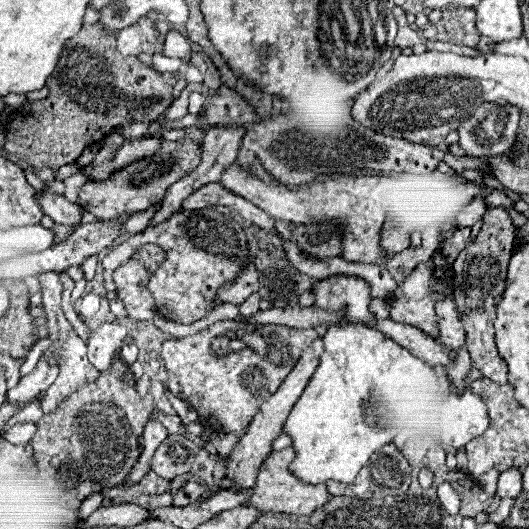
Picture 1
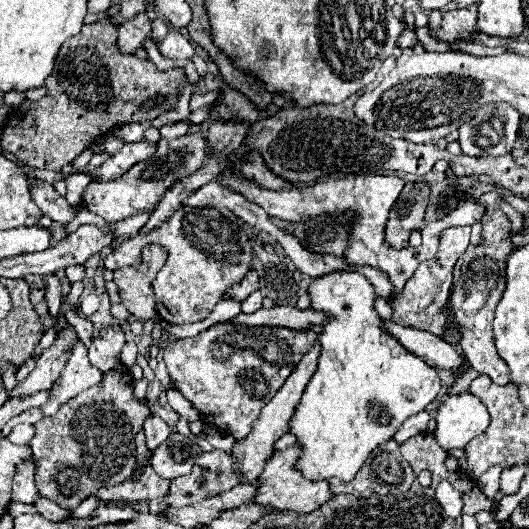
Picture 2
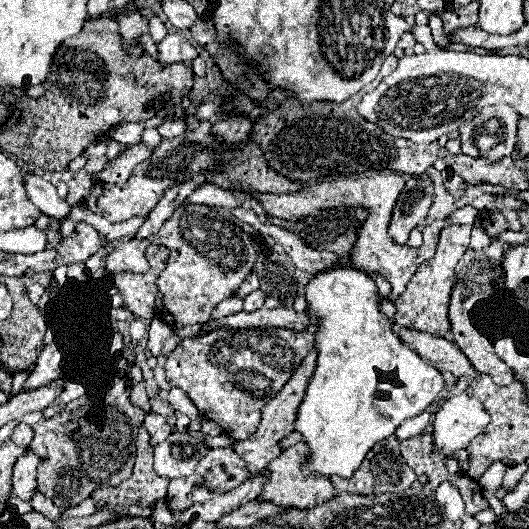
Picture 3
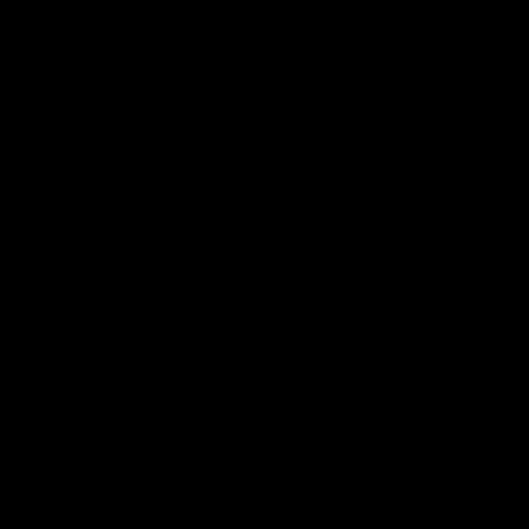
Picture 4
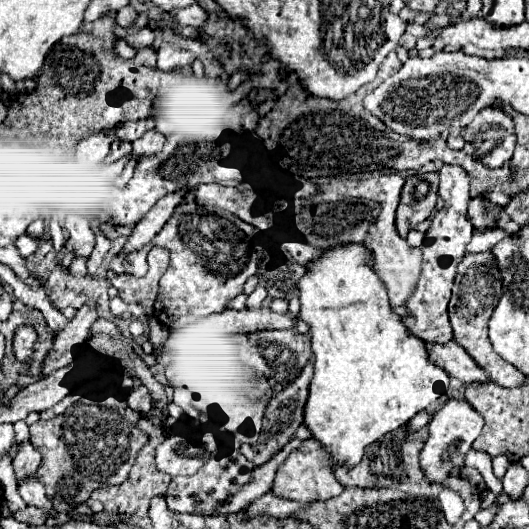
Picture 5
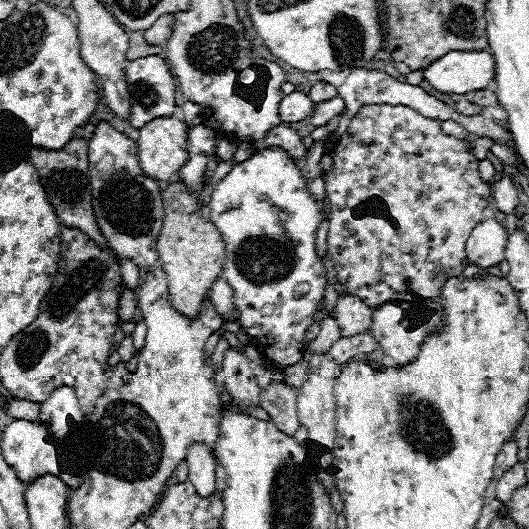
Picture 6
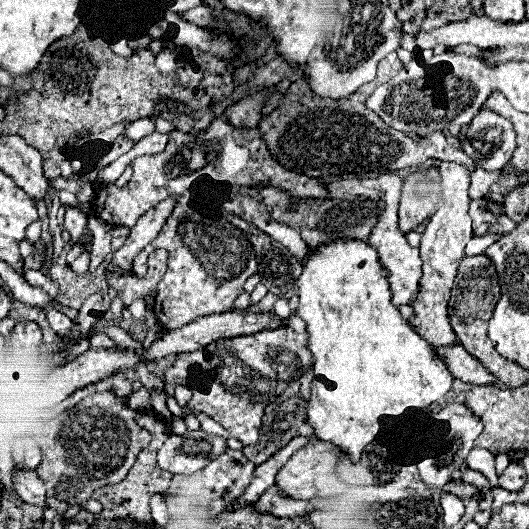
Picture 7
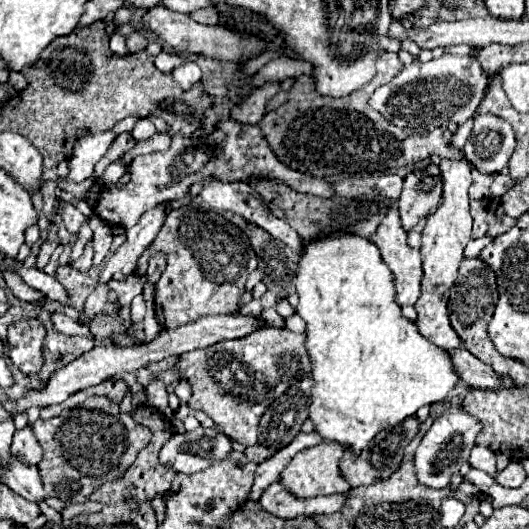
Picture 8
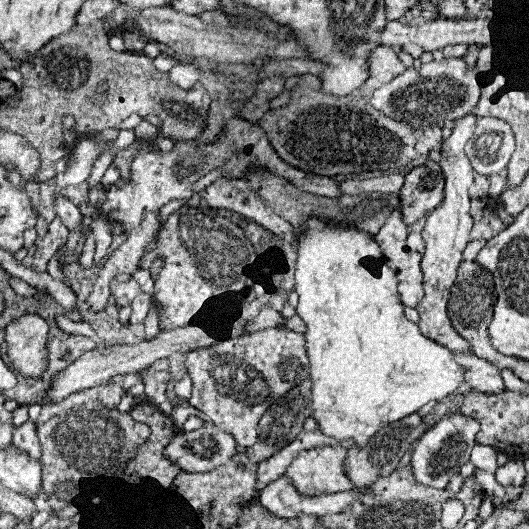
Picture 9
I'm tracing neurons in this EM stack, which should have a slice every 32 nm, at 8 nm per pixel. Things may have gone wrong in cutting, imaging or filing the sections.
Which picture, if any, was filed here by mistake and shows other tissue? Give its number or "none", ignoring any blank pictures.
6

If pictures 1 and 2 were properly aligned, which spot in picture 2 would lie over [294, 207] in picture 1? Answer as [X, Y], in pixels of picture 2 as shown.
[294, 207]

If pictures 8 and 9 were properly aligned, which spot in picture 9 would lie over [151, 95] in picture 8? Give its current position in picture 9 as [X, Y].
[151, 95]

